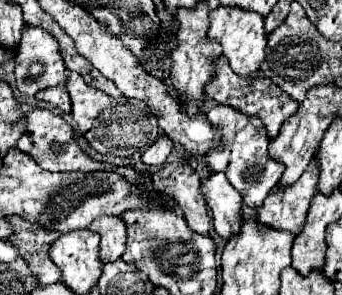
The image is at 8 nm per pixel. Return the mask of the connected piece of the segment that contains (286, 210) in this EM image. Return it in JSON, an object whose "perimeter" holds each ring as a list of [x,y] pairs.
{"perimeter":[[[317,154],[313,156],[309,168],[301,174],[301,178],[289,186],[275,188],[257,210],[259,222],[271,228],[289,230],[297,234],[305,222],[305,214],[309,210],[309,200],[317,192]]]}

